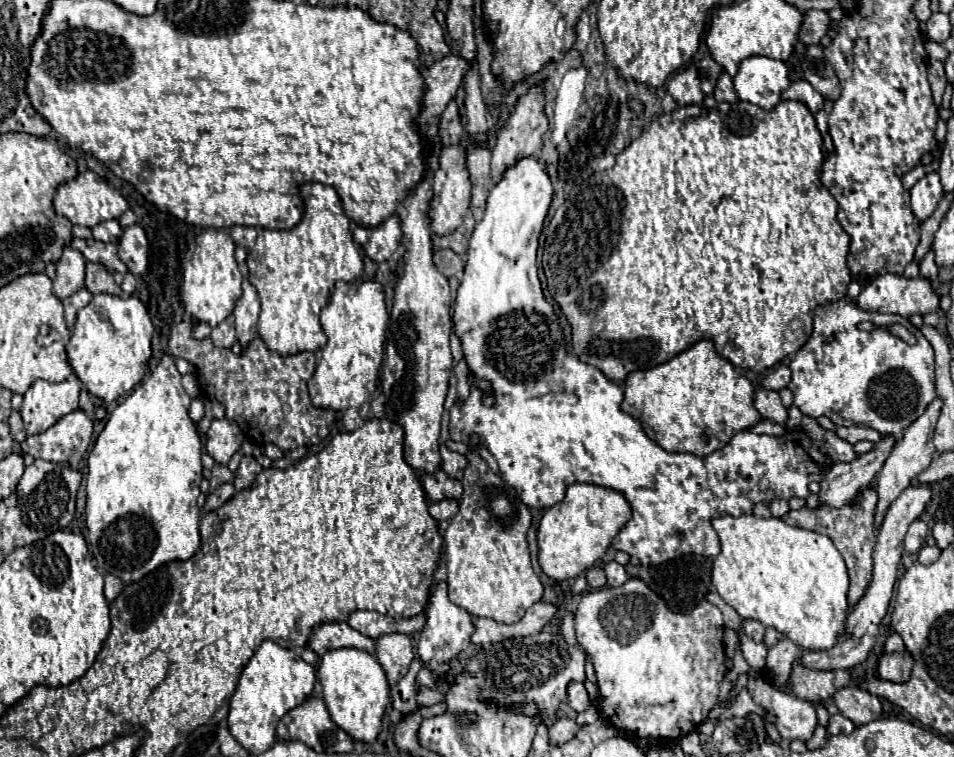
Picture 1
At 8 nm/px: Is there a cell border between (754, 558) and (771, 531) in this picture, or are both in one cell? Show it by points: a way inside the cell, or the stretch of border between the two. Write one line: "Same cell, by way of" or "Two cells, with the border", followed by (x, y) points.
Same cell, by way of (757, 542)

